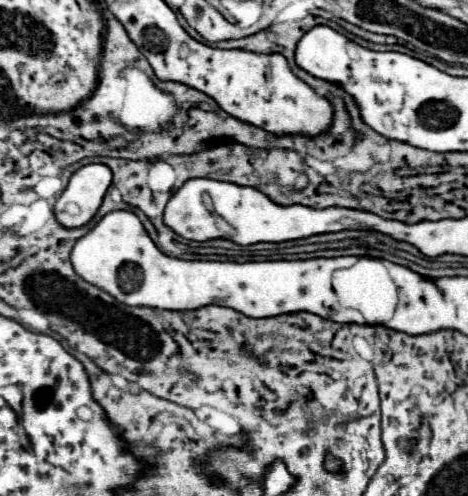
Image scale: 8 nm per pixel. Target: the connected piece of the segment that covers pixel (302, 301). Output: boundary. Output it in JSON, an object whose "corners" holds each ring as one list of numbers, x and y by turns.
{"corners":[[131,211,107,213,87,235,83,235,75,243,71,251,71,263,79,277,107,291,119,303,125,303,131,307,153,307,153,309,179,311,179,309,201,309,207,305,221,305,221,307,235,309,247,317,273,317,273,315,283,315,283,313,307,311,323,319,331,317,331,321,339,321,339,323,355,323,355,311,345,311,337,303,337,295,331,289,331,275,335,269,351,267,355,261,357,257,313,258,307,261,247,261,245,263,185,261,185,259,177,259,177,257,169,257,161,253,151,241,151,237,147,235,139,217]]}

